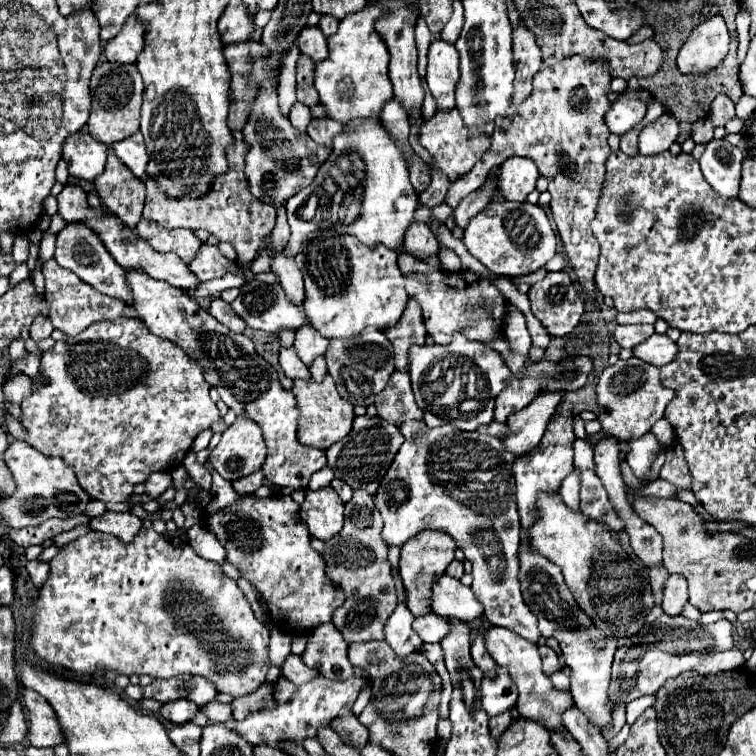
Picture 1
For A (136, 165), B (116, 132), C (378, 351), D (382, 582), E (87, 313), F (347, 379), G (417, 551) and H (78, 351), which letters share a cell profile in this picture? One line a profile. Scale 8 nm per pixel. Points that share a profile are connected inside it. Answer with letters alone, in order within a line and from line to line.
A
B
C F
D
E
G
H

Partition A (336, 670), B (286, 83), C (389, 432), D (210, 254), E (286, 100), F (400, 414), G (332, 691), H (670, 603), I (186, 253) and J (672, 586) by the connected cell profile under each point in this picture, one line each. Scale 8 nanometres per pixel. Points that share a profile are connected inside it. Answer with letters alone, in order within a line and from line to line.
A
B E
C
D
F
G
H J
I

